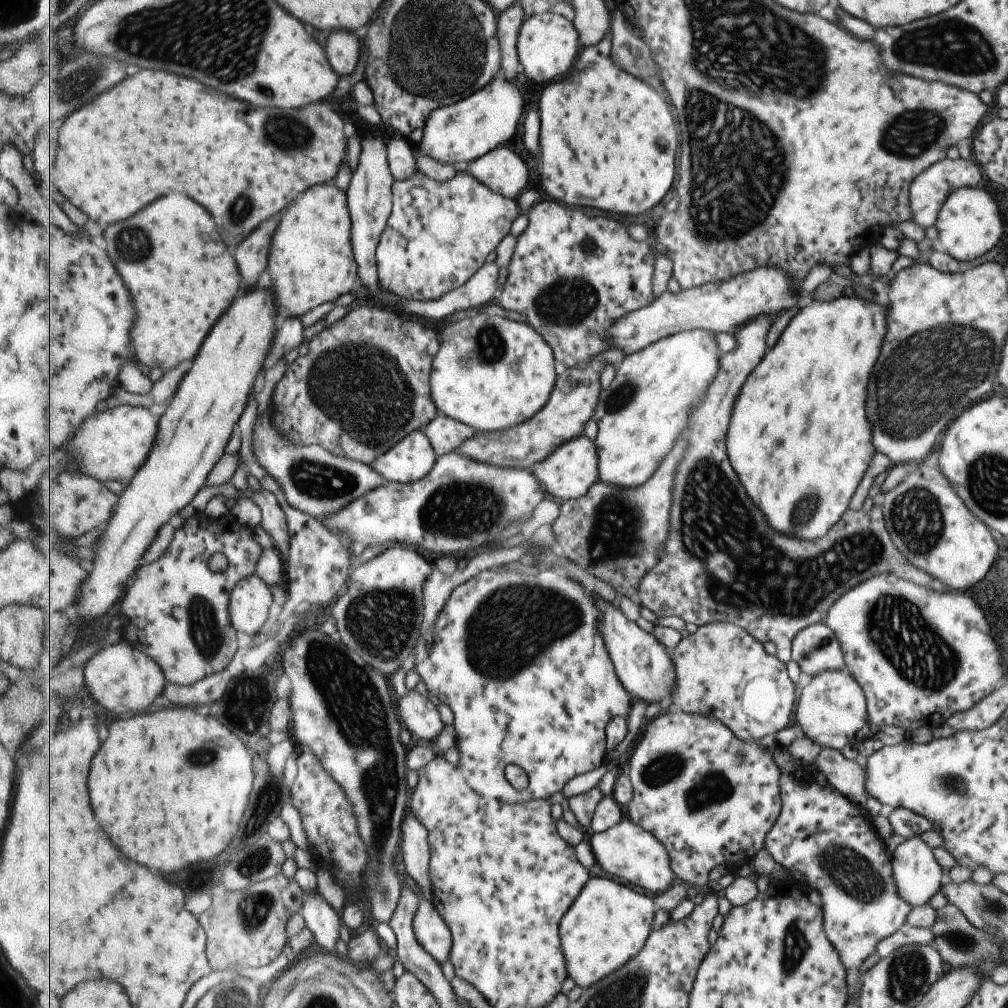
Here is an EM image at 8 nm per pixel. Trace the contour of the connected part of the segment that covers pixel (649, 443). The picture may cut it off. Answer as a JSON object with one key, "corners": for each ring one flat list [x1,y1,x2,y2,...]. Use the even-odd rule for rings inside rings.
{"corners":[[693,330,663,338,635,354,626,356,615,366,616,377,610,387,602,390,593,420,598,425,594,442,599,454,599,481,613,484,617,488,639,488,655,475,659,466,673,452,675,444,682,438,681,432,691,422,691,412,705,400,713,380,721,366,721,346,717,334,709,330]]}

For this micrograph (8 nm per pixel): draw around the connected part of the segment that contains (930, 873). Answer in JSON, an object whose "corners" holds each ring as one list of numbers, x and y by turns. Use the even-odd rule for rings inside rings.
{"corners":[[920,835,907,838,899,844,890,854,890,862,897,896,901,896,901,900,905,900,909,906,922,906,928,903,941,888,941,868,933,858,931,848,925,844,925,840,921,840]]}

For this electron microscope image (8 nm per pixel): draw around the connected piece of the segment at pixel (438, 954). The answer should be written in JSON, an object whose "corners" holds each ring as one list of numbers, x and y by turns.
{"corners":[[421,897,419,910,415,914,415,934,423,948,440,964,450,961,454,936,438,909,427,898]]}

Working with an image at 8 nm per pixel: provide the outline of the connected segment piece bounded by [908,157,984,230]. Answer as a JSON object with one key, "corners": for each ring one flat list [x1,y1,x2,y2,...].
{"corners":[[956,158,943,159,933,163,929,168,920,172,910,184,908,188,908,201,912,218,910,219,916,225,922,226,924,230,934,224,937,213,947,195,955,189,965,187,977,187,984,183,984,175,978,164,970,159]]}

